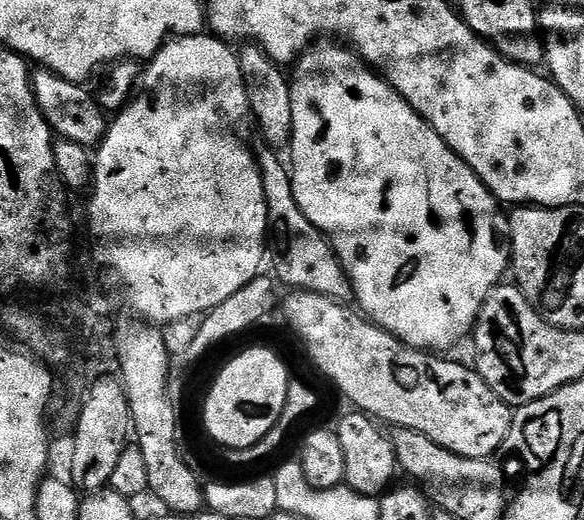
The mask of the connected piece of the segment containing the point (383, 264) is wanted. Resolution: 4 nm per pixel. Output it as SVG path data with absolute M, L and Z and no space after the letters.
M317 42L305 49L295 61L295 67L292 69L289 89L291 90L291 118L293 119L293 138L291 141L291 153L293 152L293 164L291 160L291 175L293 178L293 193L295 194L295 202L299 206L299 210L303 210L303 214L307 214L307 218L324 234L332 244L335 254L341 263L341 269L345 271L349 281L353 283L353 295L355 304L358 309L373 323L379 325L384 332L390 332L395 338L399 338L404 344L418 350L428 350L433 354L448 353L448 348L453 348L461 339L468 337L472 333L474 324L477 323L477 315L483 306L483 302L487 298L487 294L491 294L491 290L496 288L498 284L506 279L507 273L511 268L511 257L509 255L509 218L503 211L502 205L489 193L489 187L478 178L471 170L471 166L467 166L457 157L451 150L451 146L447 146L447 142L443 142L443 138L439 138L439 134L432 126L422 118L419 113L407 103L402 96L391 87L387 81L378 76L352 48L341 42Z

